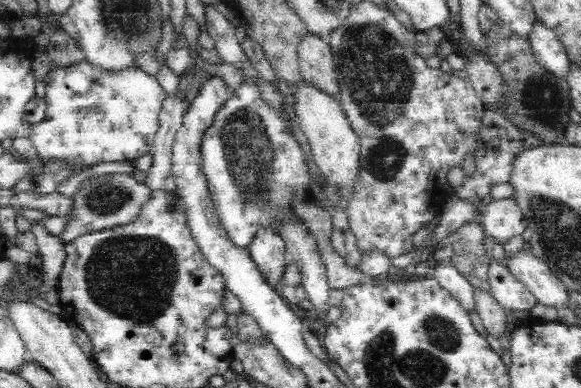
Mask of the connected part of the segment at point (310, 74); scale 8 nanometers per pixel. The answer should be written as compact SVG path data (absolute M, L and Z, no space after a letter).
M304 32L297 41L299 73L315 87L339 98L337 74L330 45L320 36Z

